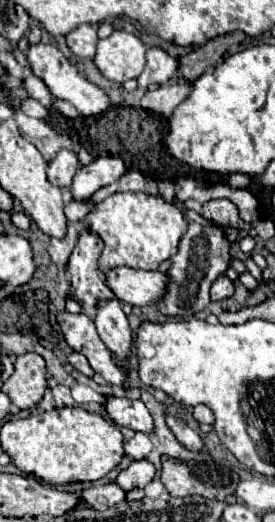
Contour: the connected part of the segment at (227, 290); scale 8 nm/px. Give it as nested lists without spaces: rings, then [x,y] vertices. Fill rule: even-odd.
[[[221,275],[211,287],[211,301],[223,301],[233,295],[233,281],[227,275]]]

